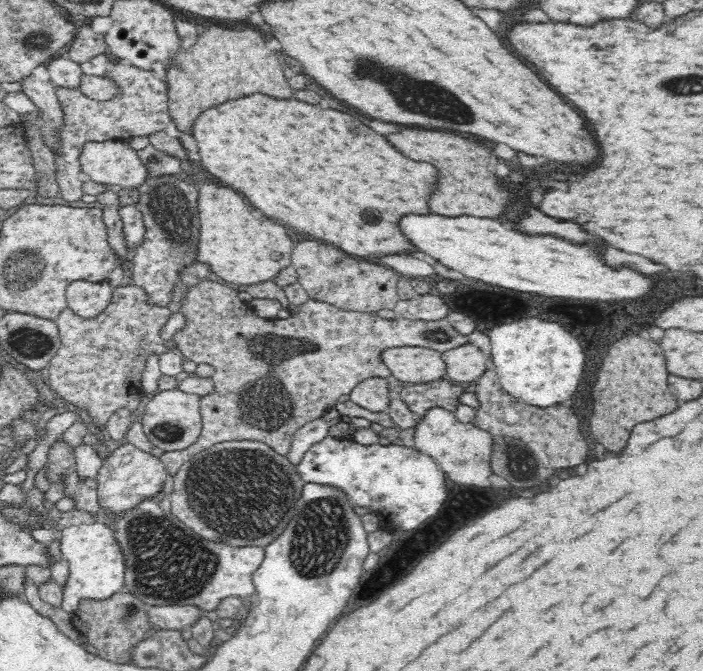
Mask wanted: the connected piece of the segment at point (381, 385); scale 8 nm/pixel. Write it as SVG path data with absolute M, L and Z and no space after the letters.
M376 378L363 380L349 394L352 402L370 410L370 412L389 412L388 382L386 379Z

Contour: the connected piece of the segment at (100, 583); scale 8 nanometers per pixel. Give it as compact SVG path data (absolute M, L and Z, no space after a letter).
M109 522L70 525L59 533L60 550L63 558L68 561L69 575L63 588L61 608L65 612L75 613L82 598L104 600L122 592L125 586L125 574L128 560L118 545L118 532Z

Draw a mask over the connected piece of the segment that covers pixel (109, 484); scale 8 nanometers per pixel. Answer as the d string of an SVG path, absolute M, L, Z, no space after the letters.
M126 443L117 447L109 455L103 456L102 467L94 478L97 484L99 509L114 515L125 514L134 510L146 500L151 500L164 489L170 475L165 464L154 453L142 452L133 444Z

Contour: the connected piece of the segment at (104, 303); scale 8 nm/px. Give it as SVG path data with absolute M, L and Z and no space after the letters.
M79 280L66 290L68 308L83 319L96 318L110 304L115 288L107 280L99 283Z

